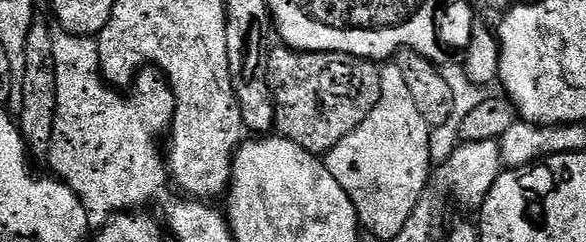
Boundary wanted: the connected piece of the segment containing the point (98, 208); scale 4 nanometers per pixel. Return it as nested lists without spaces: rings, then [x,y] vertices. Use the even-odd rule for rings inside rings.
[[[58,33],[53,39],[55,44],[55,76],[57,77],[57,111],[55,112],[55,128],[53,129],[53,139],[49,149],[48,165],[53,165],[55,173],[61,177],[60,181],[66,186],[70,186],[79,196],[83,208],[89,213],[90,223],[104,224],[110,218],[124,214],[126,212],[136,211],[138,208],[145,208],[148,202],[153,202],[165,190],[165,185],[170,185],[171,175],[167,169],[166,159],[163,157],[163,150],[157,147],[157,138],[164,139],[168,135],[169,128],[173,124],[175,116],[175,96],[171,92],[168,80],[165,75],[156,68],[146,68],[137,73],[135,81],[132,83],[131,91],[133,95],[130,98],[124,98],[124,93],[118,92],[114,87],[108,85],[101,76],[101,65],[99,64],[99,48],[92,37],[81,38],[78,34]]]

